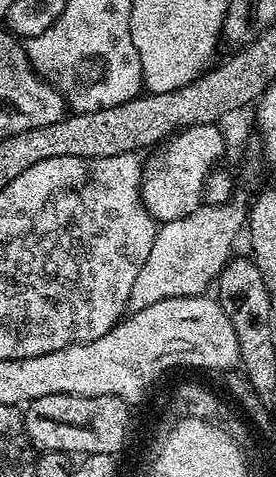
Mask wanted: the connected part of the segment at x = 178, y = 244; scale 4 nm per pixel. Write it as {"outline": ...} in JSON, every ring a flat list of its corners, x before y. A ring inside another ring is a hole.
{"outline":[[231,197,224,203,213,203,198,207,188,217,161,224,155,230,152,241,152,253,148,261,140,265,136,281,132,284,132,293,126,302,130,311,139,311,156,301,172,297,192,297,206,295,217,280,222,268,230,262,234,242,238,234,243,234,248,223,247,200]]}

